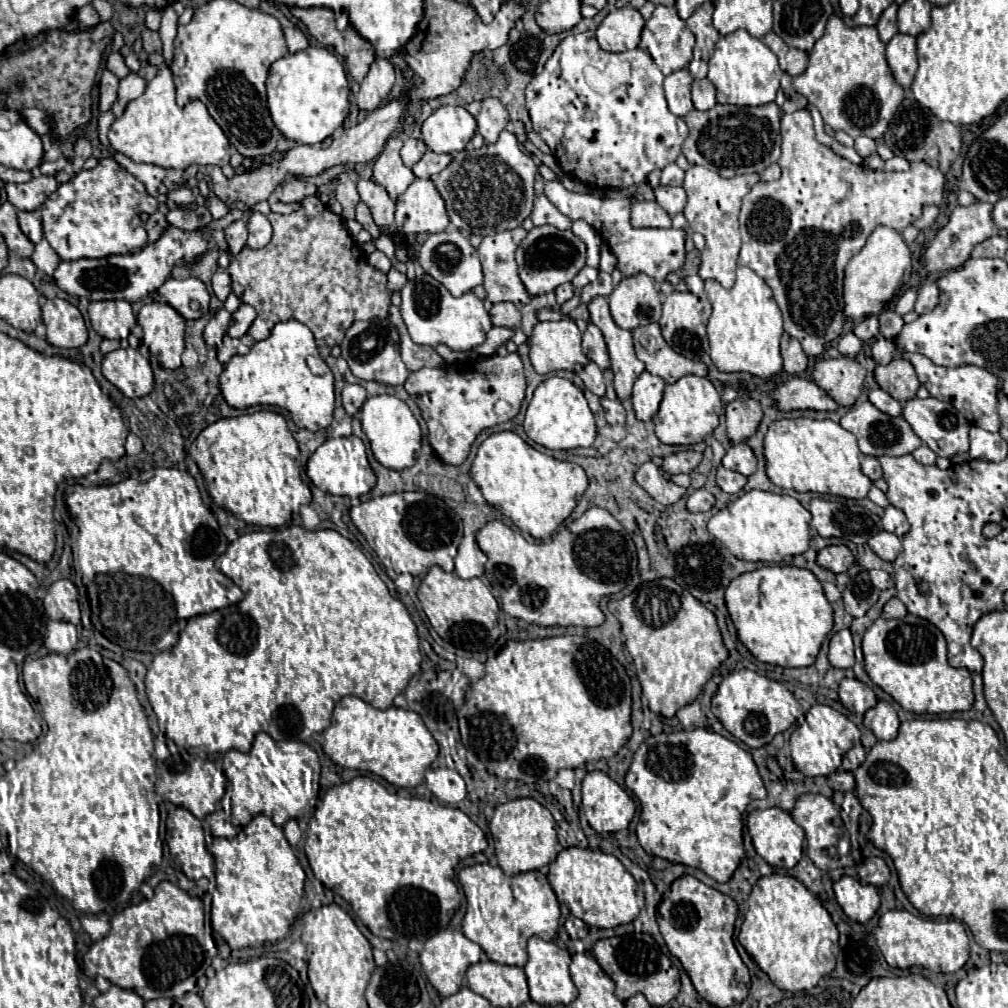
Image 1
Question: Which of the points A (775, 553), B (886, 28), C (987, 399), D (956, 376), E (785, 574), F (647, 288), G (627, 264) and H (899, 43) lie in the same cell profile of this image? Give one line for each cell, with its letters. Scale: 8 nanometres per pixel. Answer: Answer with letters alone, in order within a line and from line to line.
A
B
C D
E
F
G
H

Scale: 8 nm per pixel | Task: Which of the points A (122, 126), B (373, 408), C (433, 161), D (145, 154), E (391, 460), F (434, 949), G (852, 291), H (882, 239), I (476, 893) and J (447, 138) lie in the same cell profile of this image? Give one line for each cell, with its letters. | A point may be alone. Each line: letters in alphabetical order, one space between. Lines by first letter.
A D
B E
C
F
G H
I
J

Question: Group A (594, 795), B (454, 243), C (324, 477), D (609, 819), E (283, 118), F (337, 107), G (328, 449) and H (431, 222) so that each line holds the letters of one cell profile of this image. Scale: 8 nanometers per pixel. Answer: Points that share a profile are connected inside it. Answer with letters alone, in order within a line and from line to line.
A D
B
C G
E F
H

